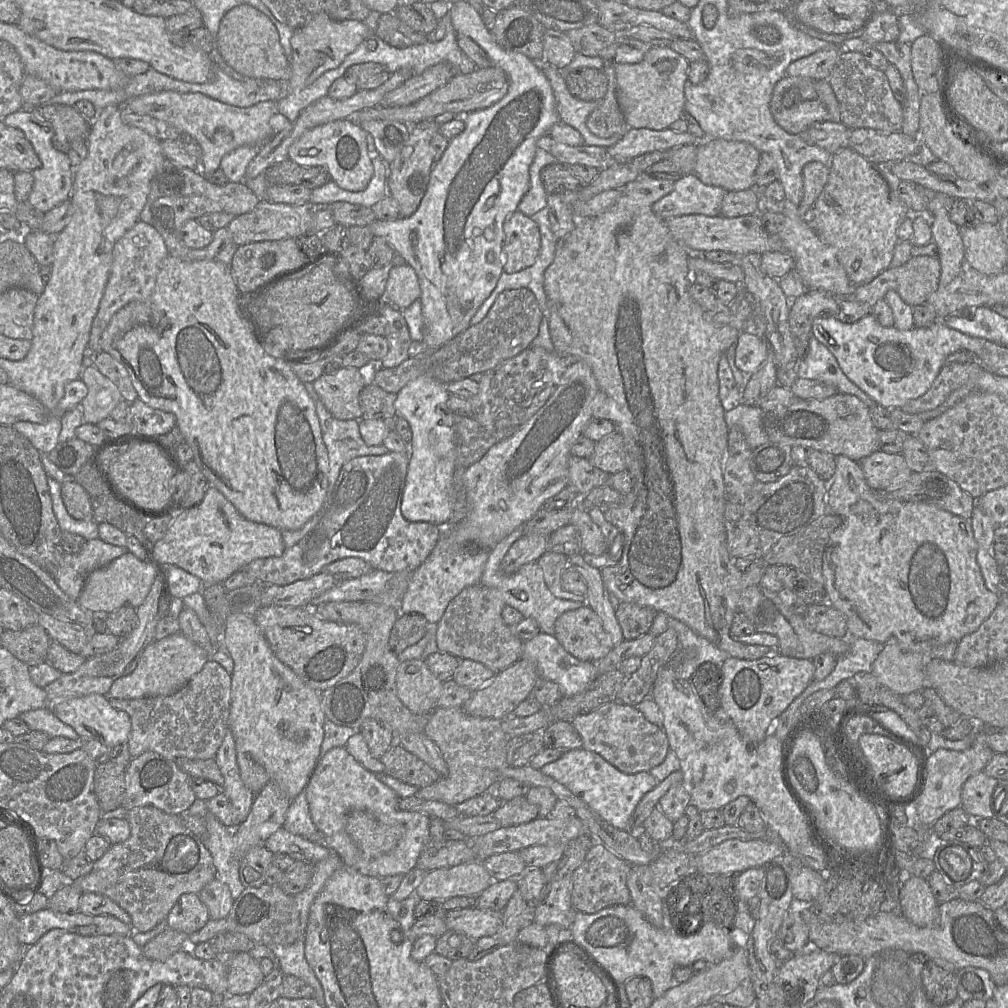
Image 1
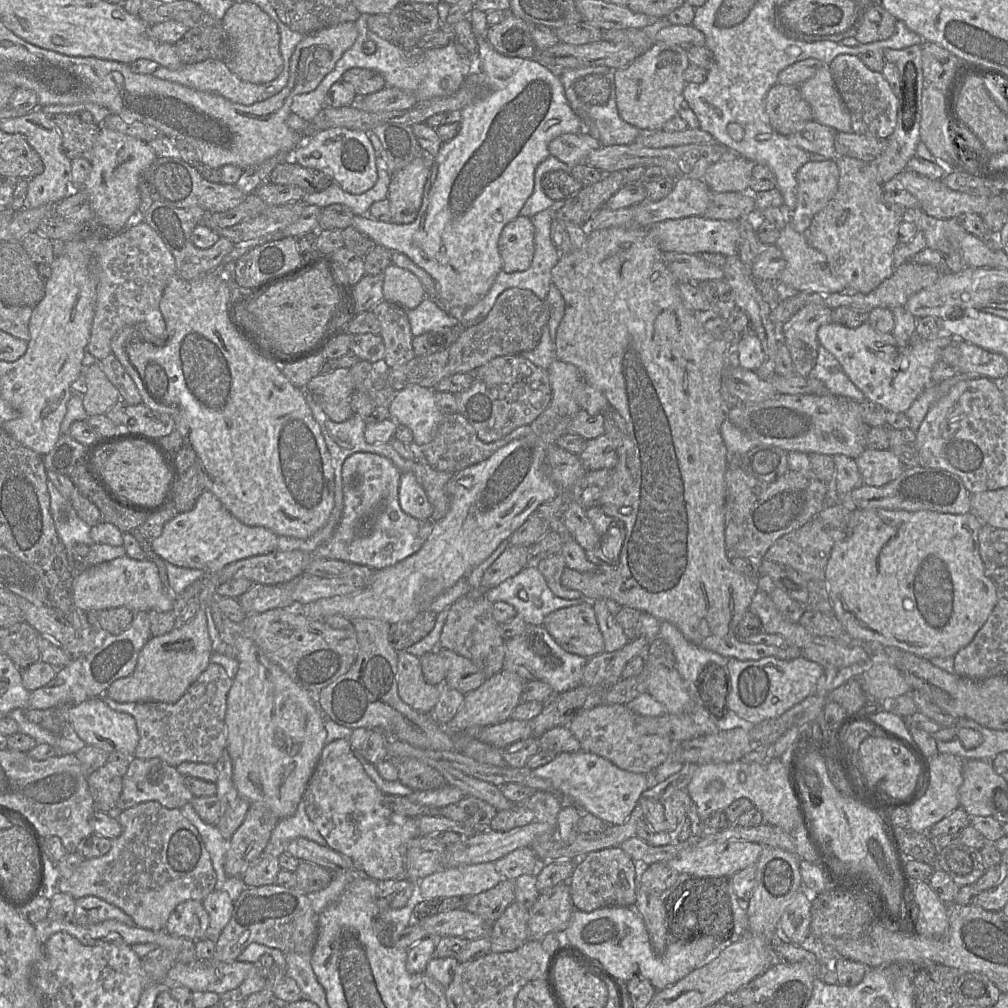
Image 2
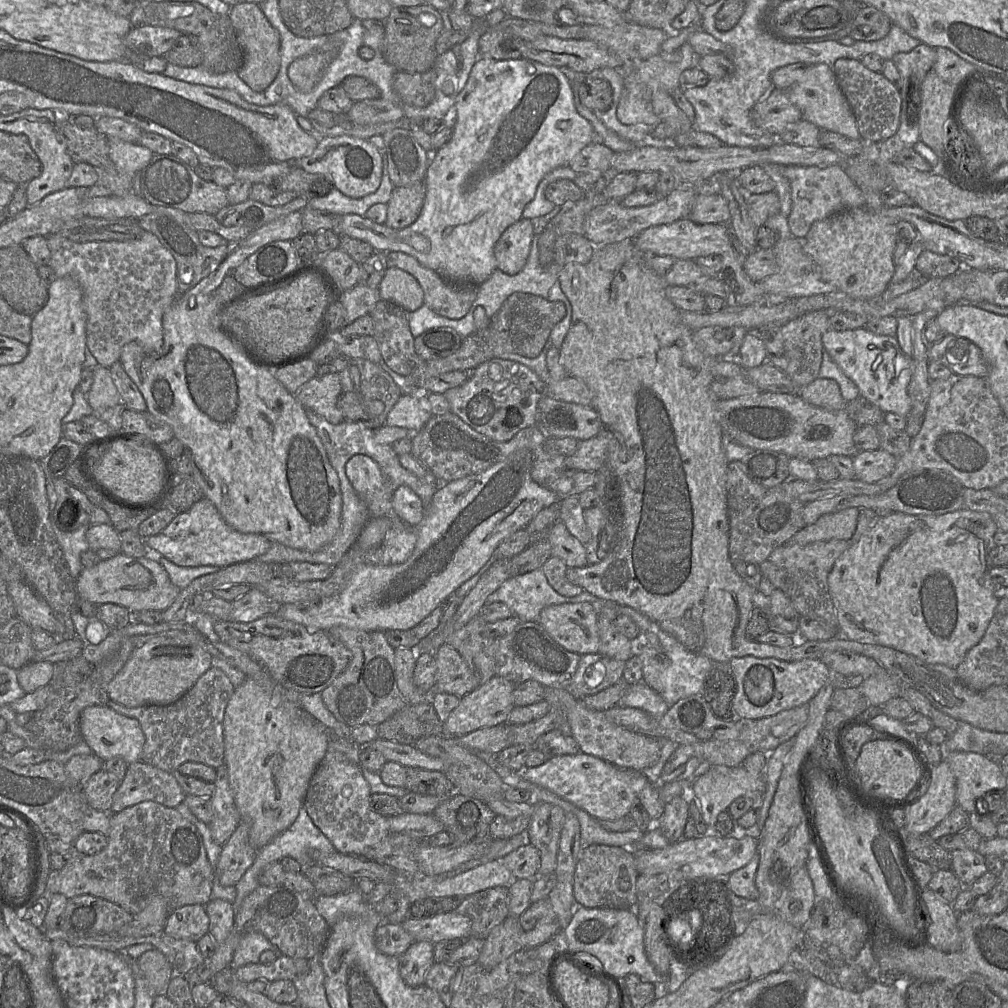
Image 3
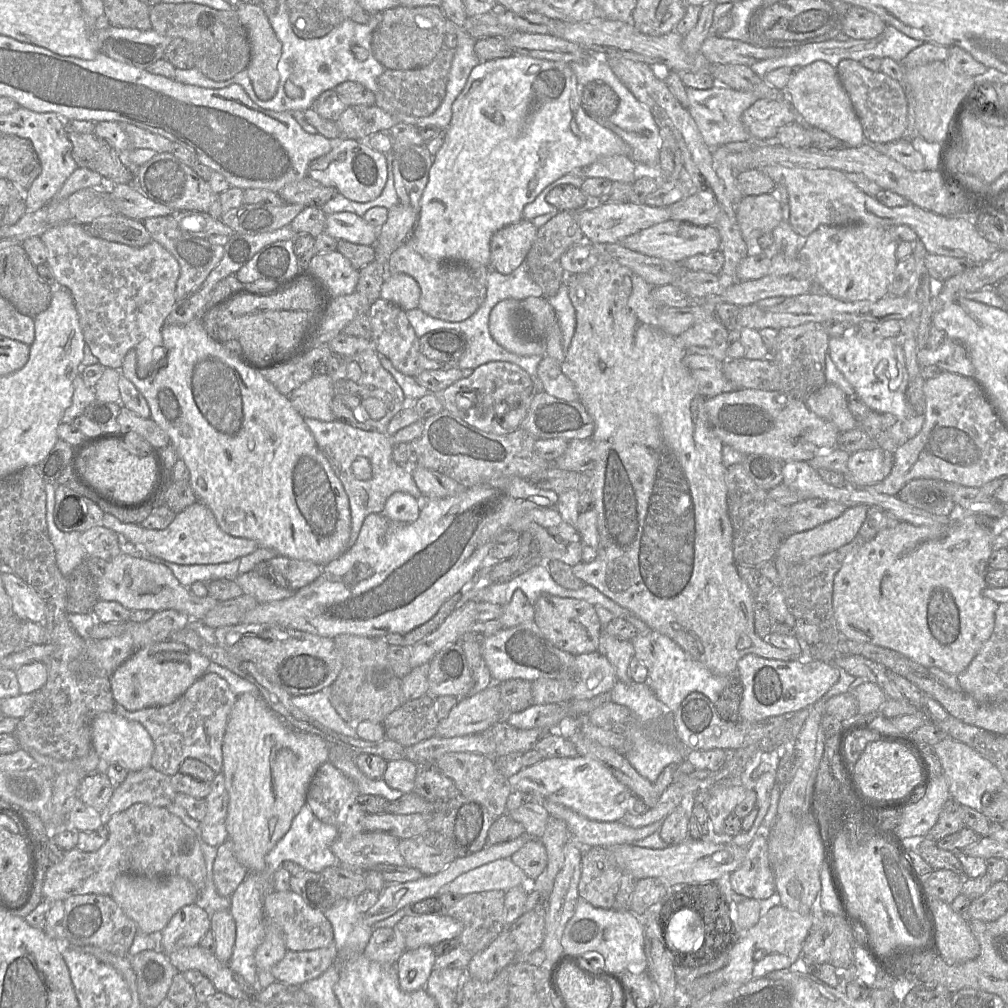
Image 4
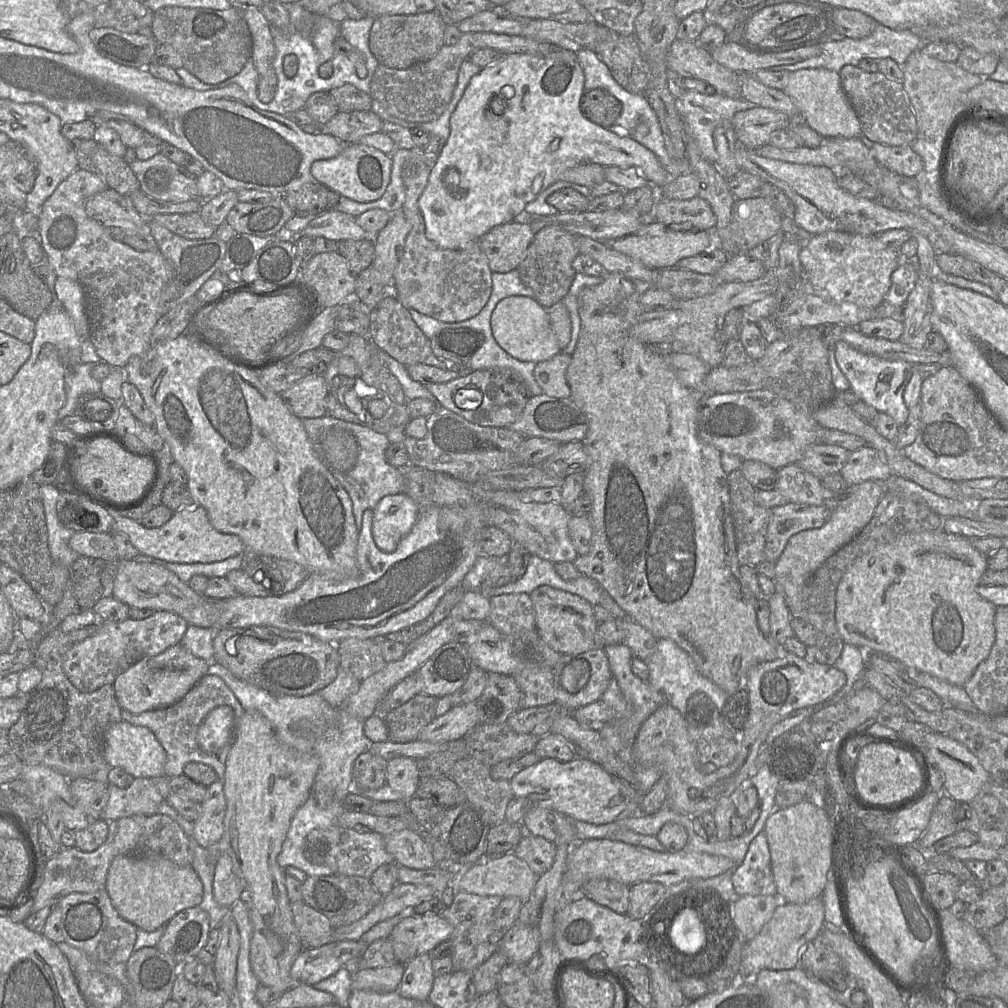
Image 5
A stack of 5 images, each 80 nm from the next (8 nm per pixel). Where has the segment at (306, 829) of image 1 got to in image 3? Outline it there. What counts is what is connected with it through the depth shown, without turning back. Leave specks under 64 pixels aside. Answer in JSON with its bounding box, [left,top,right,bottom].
[233,805,338,913]

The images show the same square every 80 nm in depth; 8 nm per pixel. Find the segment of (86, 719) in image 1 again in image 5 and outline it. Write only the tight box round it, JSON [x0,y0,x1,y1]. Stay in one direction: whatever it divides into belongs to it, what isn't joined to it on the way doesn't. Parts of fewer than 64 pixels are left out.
[104,720,166,778]

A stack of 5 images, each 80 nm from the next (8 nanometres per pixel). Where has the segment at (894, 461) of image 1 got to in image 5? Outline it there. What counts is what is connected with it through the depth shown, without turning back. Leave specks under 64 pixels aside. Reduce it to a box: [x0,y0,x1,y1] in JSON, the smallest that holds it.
[839,445,891,486]

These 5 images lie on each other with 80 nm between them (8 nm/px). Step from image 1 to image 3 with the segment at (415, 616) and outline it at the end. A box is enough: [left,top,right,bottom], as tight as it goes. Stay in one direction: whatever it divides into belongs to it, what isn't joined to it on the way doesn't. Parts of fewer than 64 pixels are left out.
[386,606,443,650]

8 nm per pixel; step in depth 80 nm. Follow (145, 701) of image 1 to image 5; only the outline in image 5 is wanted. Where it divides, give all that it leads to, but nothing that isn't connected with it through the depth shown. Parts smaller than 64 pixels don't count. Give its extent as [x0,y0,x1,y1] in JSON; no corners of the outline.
[121,674,246,780]

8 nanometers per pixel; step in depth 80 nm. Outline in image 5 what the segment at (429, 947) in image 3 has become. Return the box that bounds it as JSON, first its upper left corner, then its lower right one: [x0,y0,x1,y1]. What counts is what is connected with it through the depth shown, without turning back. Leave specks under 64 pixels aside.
[398,954,435,1001]

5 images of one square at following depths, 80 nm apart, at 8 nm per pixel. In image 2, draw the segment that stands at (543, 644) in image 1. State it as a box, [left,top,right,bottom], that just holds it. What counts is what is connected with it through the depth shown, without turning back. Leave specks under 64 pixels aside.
[502,624,587,693]

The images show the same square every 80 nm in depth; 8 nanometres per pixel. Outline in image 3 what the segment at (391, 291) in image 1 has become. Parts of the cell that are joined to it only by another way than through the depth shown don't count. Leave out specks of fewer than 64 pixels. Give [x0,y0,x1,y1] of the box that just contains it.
[378,268,424,312]

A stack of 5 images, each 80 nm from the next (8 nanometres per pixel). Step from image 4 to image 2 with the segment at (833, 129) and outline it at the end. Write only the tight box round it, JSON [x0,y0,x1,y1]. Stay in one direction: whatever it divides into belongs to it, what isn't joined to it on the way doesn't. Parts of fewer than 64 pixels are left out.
[799,65,853,132]

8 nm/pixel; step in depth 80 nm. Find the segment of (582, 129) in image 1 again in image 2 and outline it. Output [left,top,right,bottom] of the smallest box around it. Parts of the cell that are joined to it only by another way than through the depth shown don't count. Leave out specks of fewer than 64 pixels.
[581,84,641,146]

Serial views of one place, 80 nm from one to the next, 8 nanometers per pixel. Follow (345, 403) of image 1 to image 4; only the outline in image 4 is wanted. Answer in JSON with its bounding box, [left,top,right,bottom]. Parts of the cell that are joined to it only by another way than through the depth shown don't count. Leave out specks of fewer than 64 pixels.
[287,374,335,422]

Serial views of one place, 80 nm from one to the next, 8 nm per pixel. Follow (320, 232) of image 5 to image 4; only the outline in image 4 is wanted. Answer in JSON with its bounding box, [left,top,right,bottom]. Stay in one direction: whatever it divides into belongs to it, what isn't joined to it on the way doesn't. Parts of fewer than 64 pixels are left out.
[324,212,378,246]

